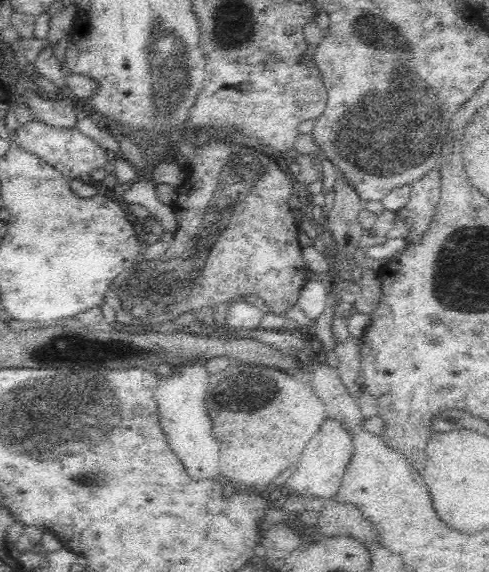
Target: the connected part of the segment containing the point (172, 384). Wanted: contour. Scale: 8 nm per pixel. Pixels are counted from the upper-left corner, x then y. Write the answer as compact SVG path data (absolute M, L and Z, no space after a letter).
M193 361L177 365L171 376L159 379L156 388L159 416L163 422L161 426L165 430L167 442L171 450L181 458L187 474L195 480L213 478L219 474L219 466L217 466L219 446L217 440L211 436L211 420L203 402L210 382L204 363Z

